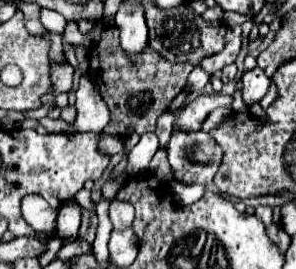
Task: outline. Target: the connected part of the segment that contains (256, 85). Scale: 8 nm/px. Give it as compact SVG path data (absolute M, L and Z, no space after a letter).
M254 67L254 69L242 73L240 83L242 83L242 99L244 99L244 103L252 105L252 103L262 101L262 97L268 93L270 77L264 71L260 71L260 67Z

